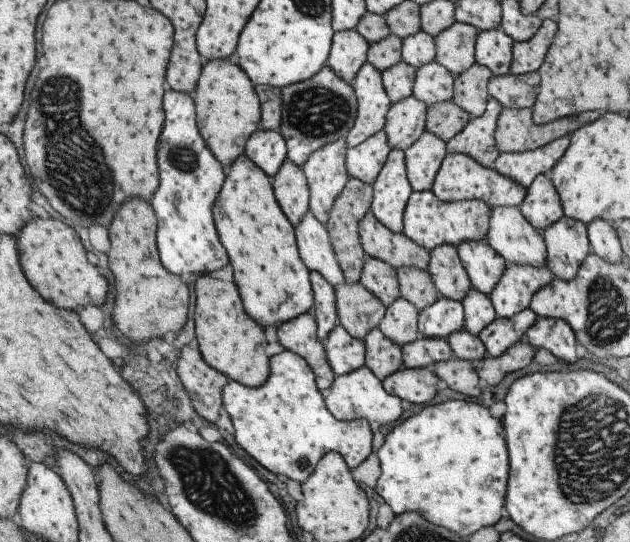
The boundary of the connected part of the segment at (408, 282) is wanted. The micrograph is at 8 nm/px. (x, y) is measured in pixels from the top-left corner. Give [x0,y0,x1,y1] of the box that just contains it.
[397,267,438,312]

